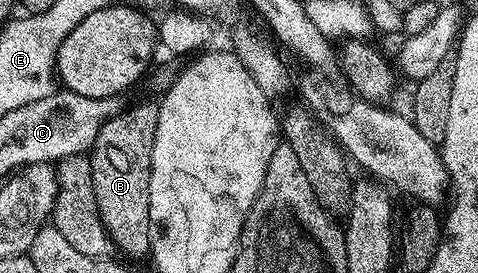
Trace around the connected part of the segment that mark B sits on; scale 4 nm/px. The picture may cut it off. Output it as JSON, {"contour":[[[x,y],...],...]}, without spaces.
{"contour":[[[144,105],[121,111],[102,127],[90,150],[92,186],[109,242],[124,253],[140,257],[150,250],[150,175],[158,119]]]}

